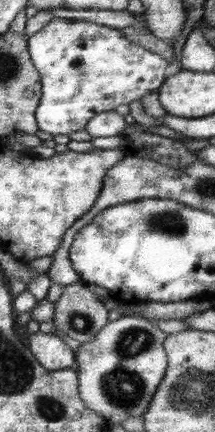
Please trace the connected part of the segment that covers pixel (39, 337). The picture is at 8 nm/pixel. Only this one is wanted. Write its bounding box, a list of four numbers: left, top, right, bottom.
[29,331,74,371]

